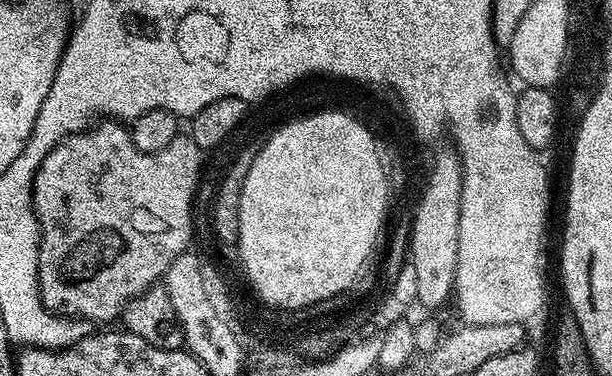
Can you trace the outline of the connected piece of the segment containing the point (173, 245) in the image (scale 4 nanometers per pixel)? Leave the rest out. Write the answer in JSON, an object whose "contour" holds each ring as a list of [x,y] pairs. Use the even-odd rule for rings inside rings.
{"contour":[[[115,119],[100,120],[94,127],[66,137],[60,145],[53,147],[53,151],[49,151],[49,155],[45,155],[41,167],[35,172],[35,192],[33,194],[35,218],[39,221],[39,294],[43,300],[43,306],[50,313],[70,315],[88,323],[111,321],[114,317],[116,320],[132,299],[144,293],[152,285],[162,282],[173,259],[188,252],[190,246],[187,244],[191,241],[191,217],[193,218],[195,195],[201,184],[199,168],[203,165],[203,157],[204,154],[187,135],[175,137],[173,143],[169,143],[169,147],[165,147],[165,151],[156,153],[137,151],[137,147],[133,147],[130,132]]]}

